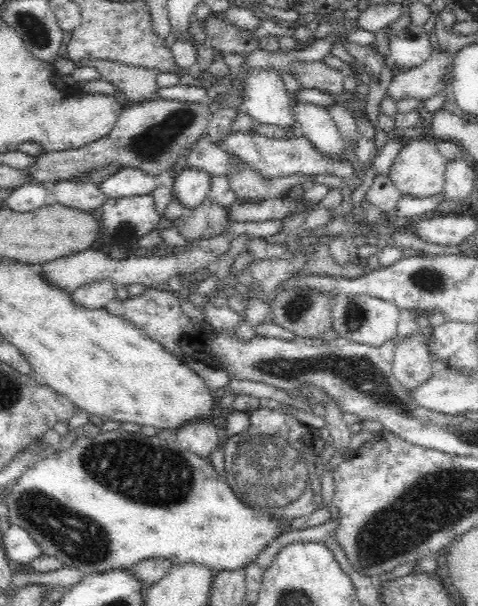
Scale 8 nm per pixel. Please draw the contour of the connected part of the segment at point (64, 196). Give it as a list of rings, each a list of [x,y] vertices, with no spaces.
[[[75,179],[58,180],[49,185],[57,201],[70,208],[92,213],[101,208],[108,197],[93,182],[77,182]]]

